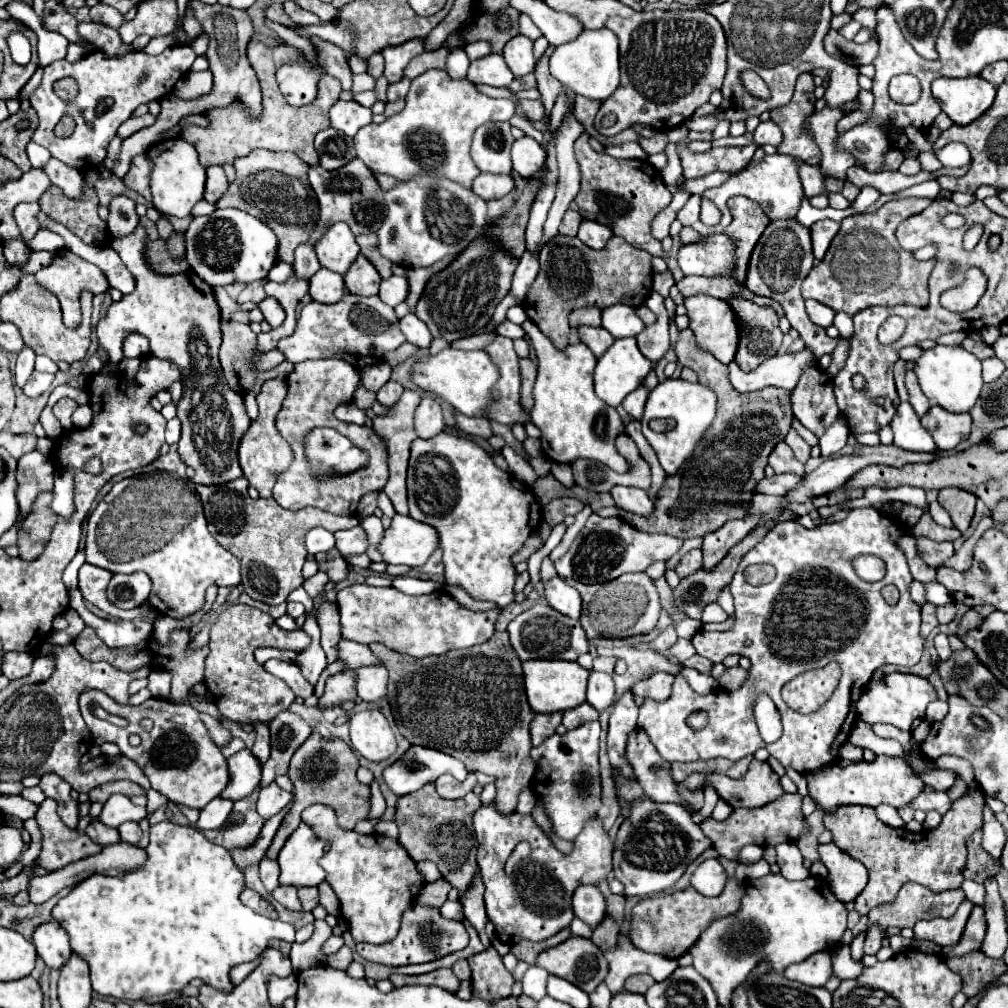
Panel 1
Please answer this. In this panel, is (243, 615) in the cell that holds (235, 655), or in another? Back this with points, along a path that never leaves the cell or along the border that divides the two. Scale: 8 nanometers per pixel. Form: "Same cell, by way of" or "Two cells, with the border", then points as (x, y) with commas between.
Same cell, by way of (246, 636)

